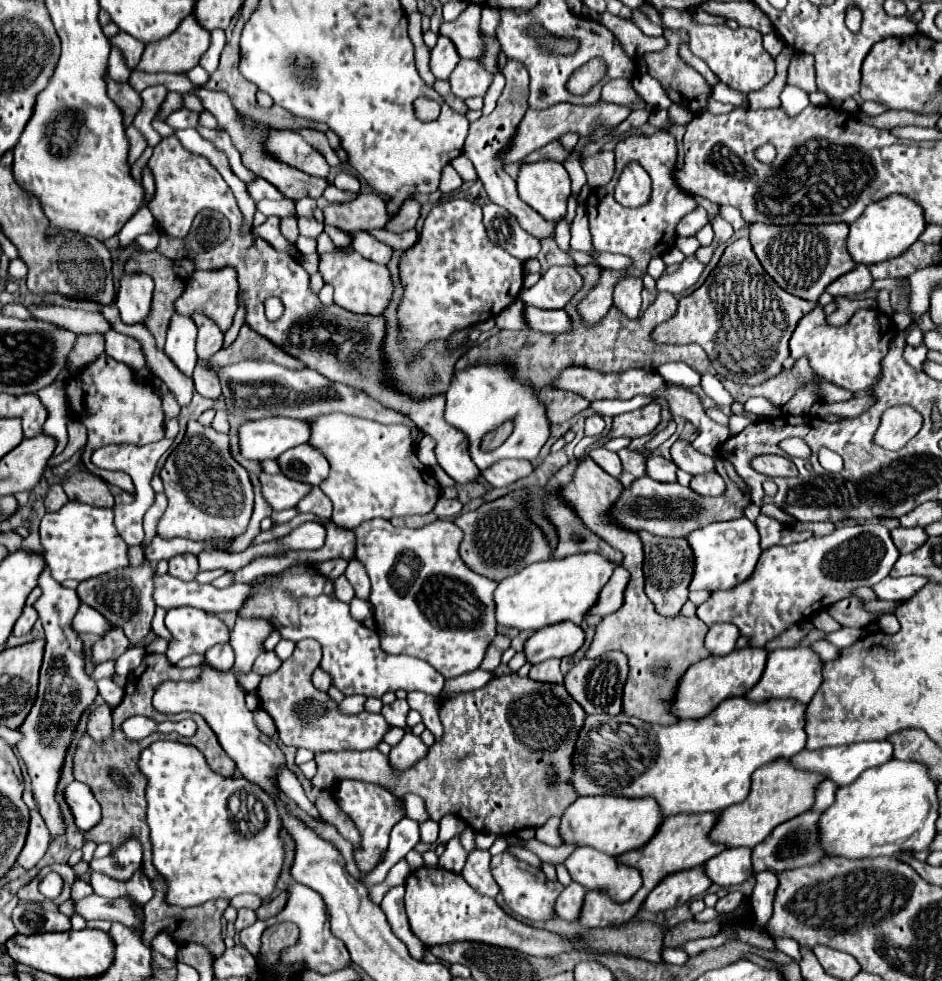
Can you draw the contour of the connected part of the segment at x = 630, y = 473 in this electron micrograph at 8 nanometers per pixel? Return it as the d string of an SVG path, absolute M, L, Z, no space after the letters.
M620 450L618 452L624 464L624 470L620 474L620 484L624 488L628 488L628 484L632 484L632 480L646 476L646 456L642 452L632 452L632 450Z

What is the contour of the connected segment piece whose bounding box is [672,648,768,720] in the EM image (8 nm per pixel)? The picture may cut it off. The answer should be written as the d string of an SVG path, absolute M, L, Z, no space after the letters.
M742 648L732 650L726 656L708 656L696 664L692 664L682 676L676 692L676 700L672 706L674 716L678 718L704 718L708 716L722 700L732 696L746 696L750 688L758 682L764 672L764 664L768 658L766 648Z

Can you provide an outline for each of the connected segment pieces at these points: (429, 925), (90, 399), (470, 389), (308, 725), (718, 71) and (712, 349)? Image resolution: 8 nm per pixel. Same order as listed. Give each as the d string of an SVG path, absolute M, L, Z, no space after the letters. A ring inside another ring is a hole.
M422 866L410 872L410 876L406 878L404 904L406 904L410 928L416 934L416 938L422 940L424 946L468 940L468 942L512 948L532 956L554 956L560 952L568 952L572 948L566 940L562 940L560 936L548 930L532 928L514 920L496 904L494 898L480 896L462 880L460 874L454 874L440 866L434 868Z
M102 354L96 362L88 364L82 370L82 374L76 376L76 384L68 382L66 394L72 414L88 428L88 444L82 456L84 466L92 474L104 478L108 484L114 484L120 490L134 494L134 484L126 472L110 472L96 468L90 458L94 450L108 444L146 446L164 438L164 410L162 400L154 396L154 388L150 384L136 384L132 378L132 370L128 366Z
M504 362L486 364L486 366L468 366L460 372L454 372L450 388L446 392L446 412L444 418L458 430L462 430L470 438L470 456L479 470L485 470L498 460L518 458L518 460L534 460L538 458L540 448L546 444L550 436L550 420L546 416L546 406L540 402L538 392L528 382L520 382ZM512 420L514 429L510 437L496 450L482 452L480 442L482 436L490 430L496 430L500 424Z
M302 640L294 654L282 662L280 670L268 674L258 684L260 708L270 714L278 736L286 746L306 748L312 752L340 752L340 750L370 750L388 732L388 722L382 714L360 712L356 716L342 714L338 702L322 694L312 684L312 672L322 660L322 648L316 640Z
M666 10L660 12L664 24L668 28L682 28L690 36L690 50L694 56L702 58L710 70L720 78L720 82L729 87L740 90L740 92L750 92L750 90L760 90L764 84L768 84L774 78L774 58L764 50L762 46L762 34L752 30L752 28L738 28L732 30L728 26L706 26L698 24L690 18L686 10Z
M740 238L726 246L726 252L722 254L718 266L712 270L712 274L706 278L706 282L692 292L690 296L682 298L678 302L676 314L662 322L660 326L654 328L652 338L657 344L690 344L696 342L700 344L712 366L718 370L720 376L732 380L732 382L742 382L742 384L760 384L772 376L776 376L782 370L782 362L790 356L788 350L788 340L792 332L796 330L796 324L800 322L802 316L812 312L818 304L806 302L802 298L796 298L788 294L786 290L778 288L778 284L764 272L760 266L758 258L752 252L750 240Z

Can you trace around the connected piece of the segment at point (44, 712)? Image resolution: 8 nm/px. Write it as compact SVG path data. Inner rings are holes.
M50 572L40 574L40 588L42 596L34 604L34 608L40 614L40 620L46 630L46 652L44 652L44 662L40 670L40 696L28 714L26 722L20 726L24 740L16 744L24 764L28 766L28 774L32 778L32 792L38 802L38 810L52 834L58 836L64 832L64 824L54 800L58 776L60 776L60 766L66 754L66 748L72 740L74 726L80 718L80 714L94 702L98 695L96 682L84 672L84 654L82 654L82 642L78 634L70 628L70 622L80 606L80 598L74 590L62 588Z

